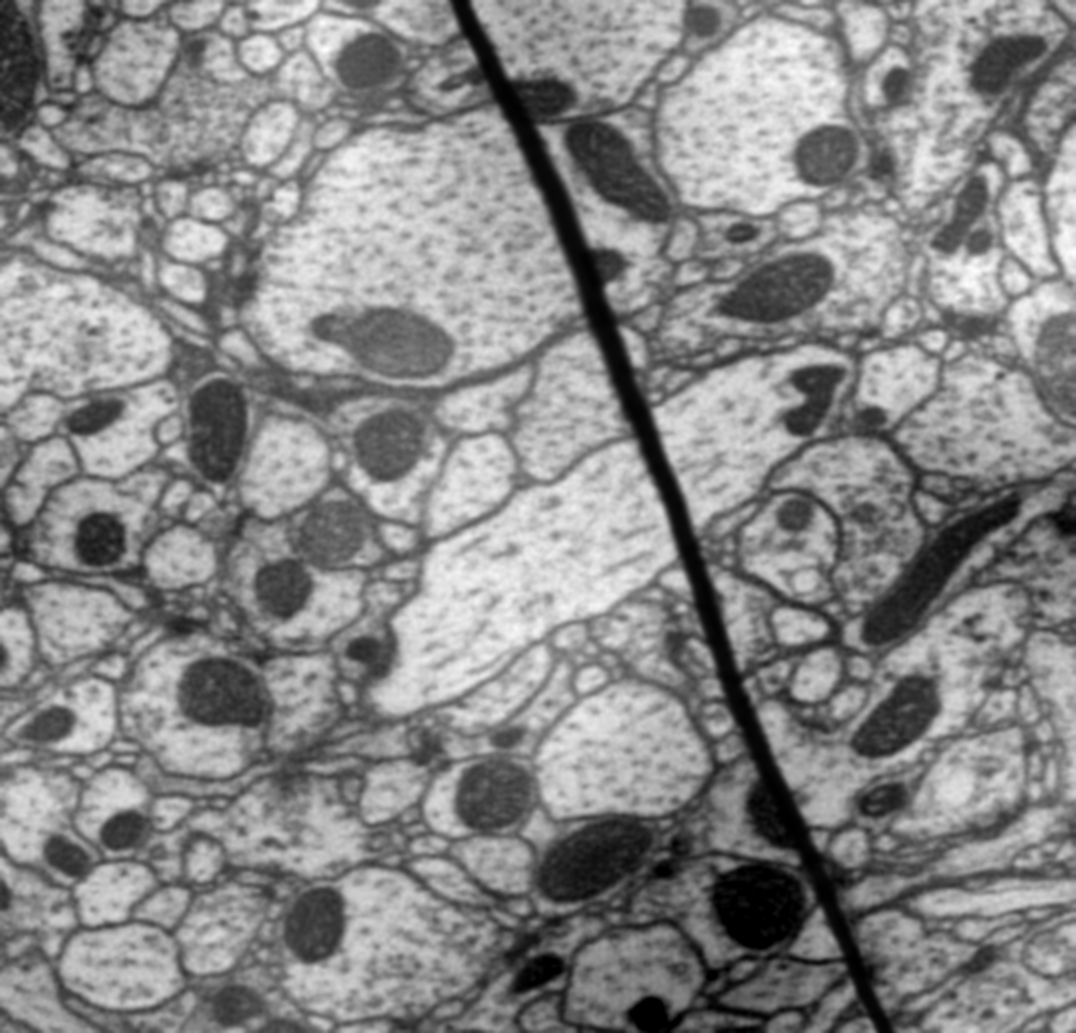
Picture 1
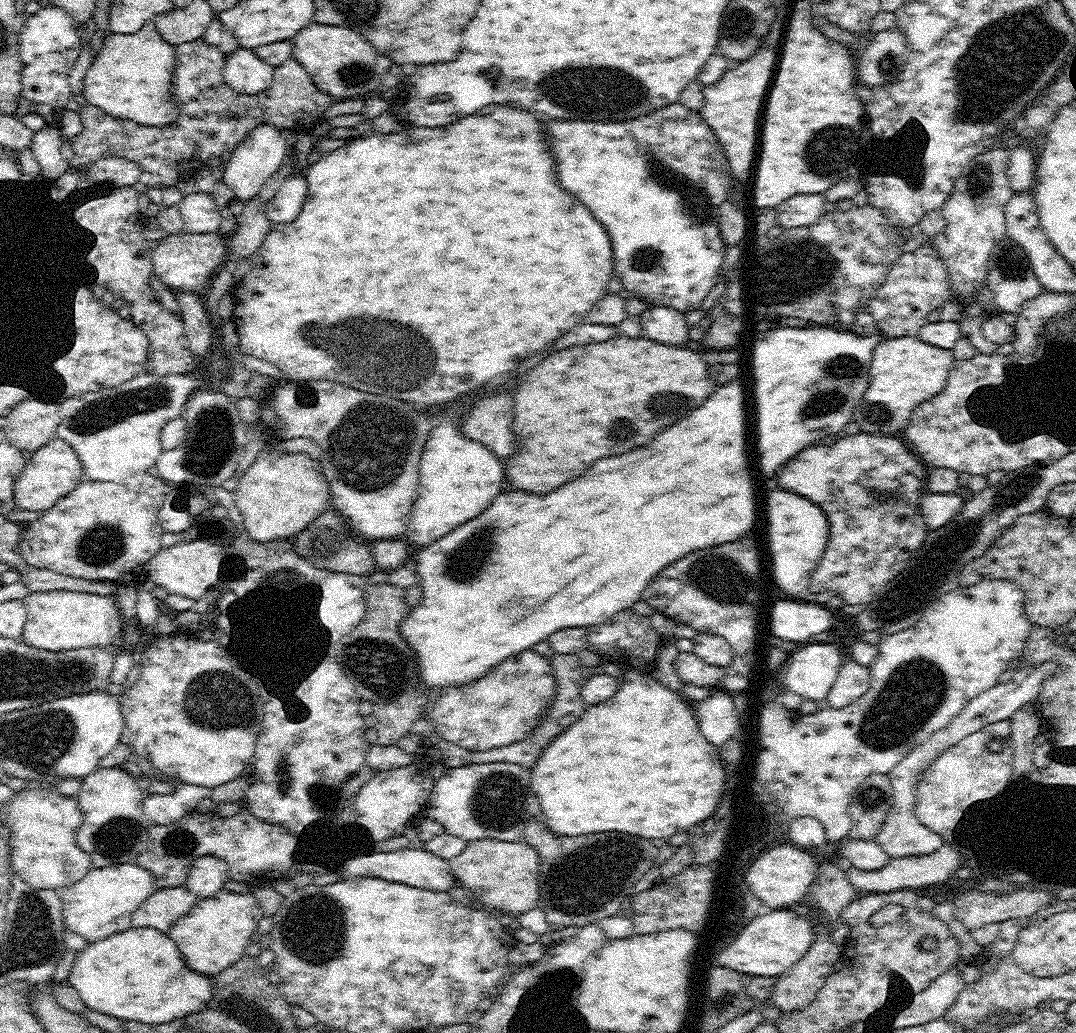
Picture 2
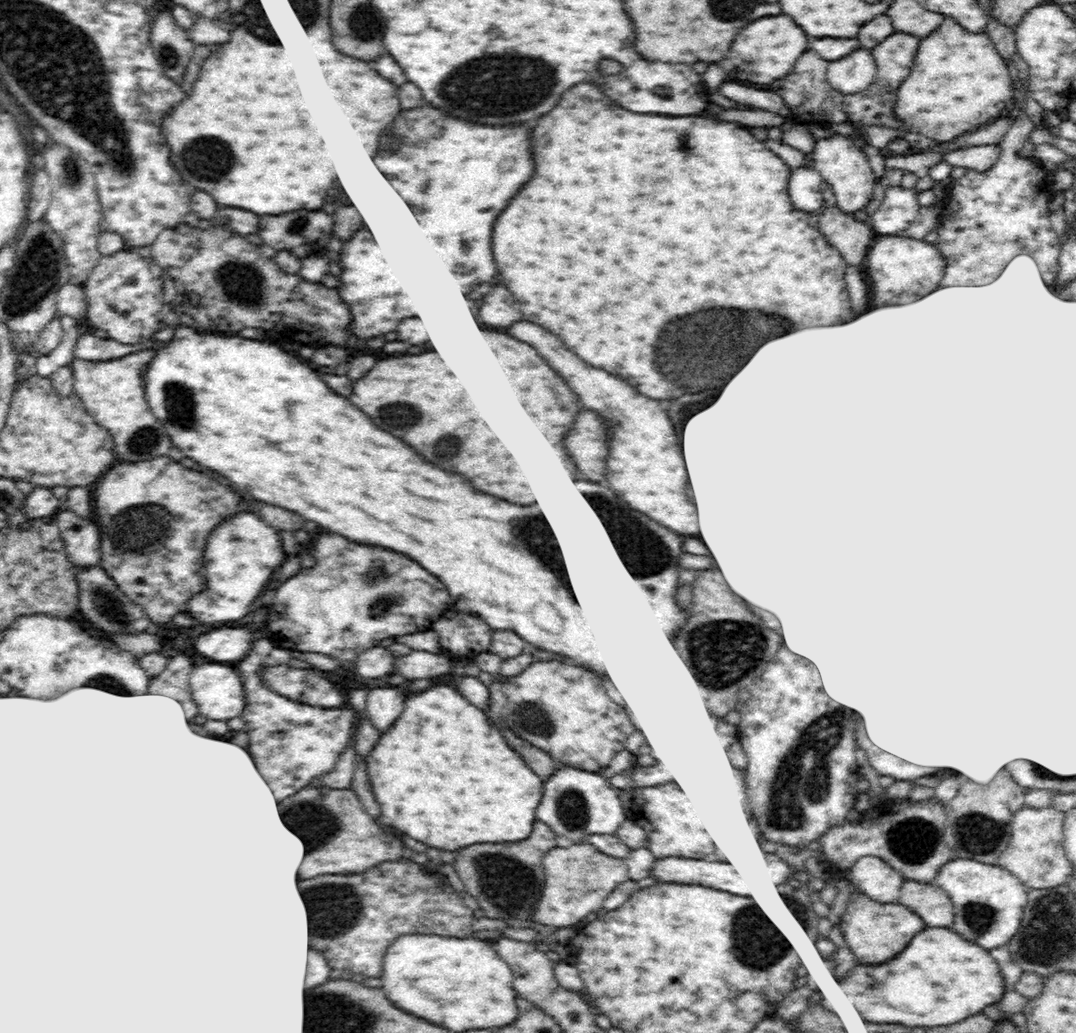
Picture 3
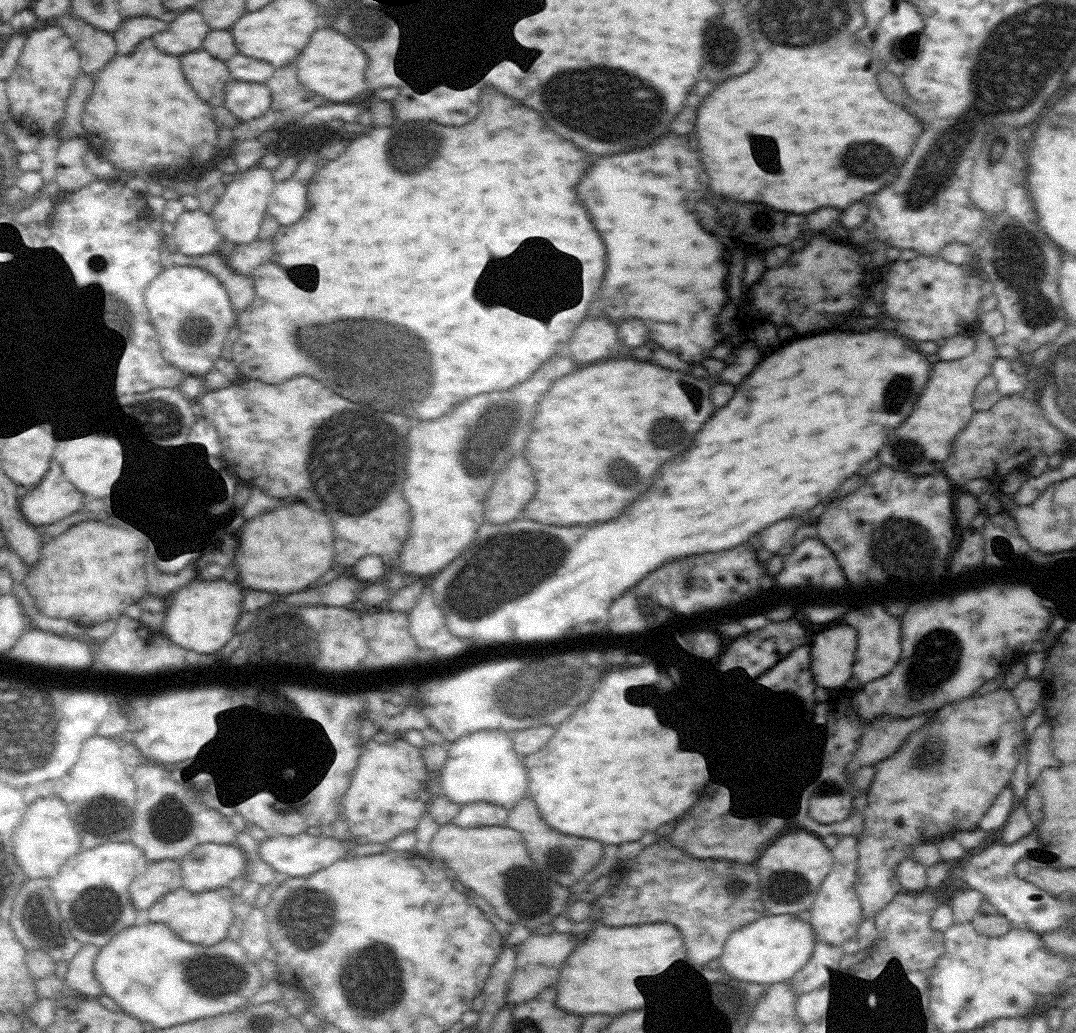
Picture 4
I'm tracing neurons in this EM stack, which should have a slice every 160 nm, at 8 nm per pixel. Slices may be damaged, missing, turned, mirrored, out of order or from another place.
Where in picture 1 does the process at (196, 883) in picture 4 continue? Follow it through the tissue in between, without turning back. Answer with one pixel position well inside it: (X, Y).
(204, 859)

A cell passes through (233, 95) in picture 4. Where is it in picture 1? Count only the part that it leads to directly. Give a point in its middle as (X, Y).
(259, 55)

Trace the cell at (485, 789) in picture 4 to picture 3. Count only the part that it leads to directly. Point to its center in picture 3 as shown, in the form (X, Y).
(577, 803)

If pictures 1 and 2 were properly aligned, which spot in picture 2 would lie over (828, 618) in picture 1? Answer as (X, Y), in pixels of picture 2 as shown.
(825, 608)

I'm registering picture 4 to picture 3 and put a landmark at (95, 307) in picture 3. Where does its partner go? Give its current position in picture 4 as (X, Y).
(958, 306)

